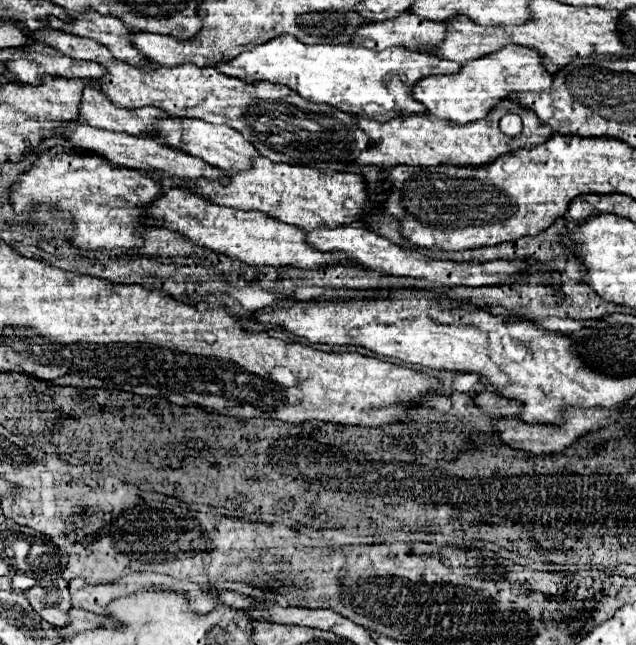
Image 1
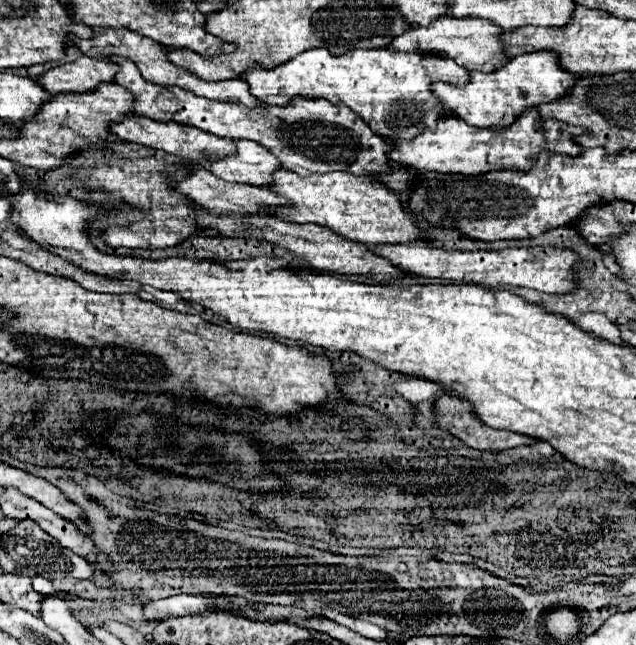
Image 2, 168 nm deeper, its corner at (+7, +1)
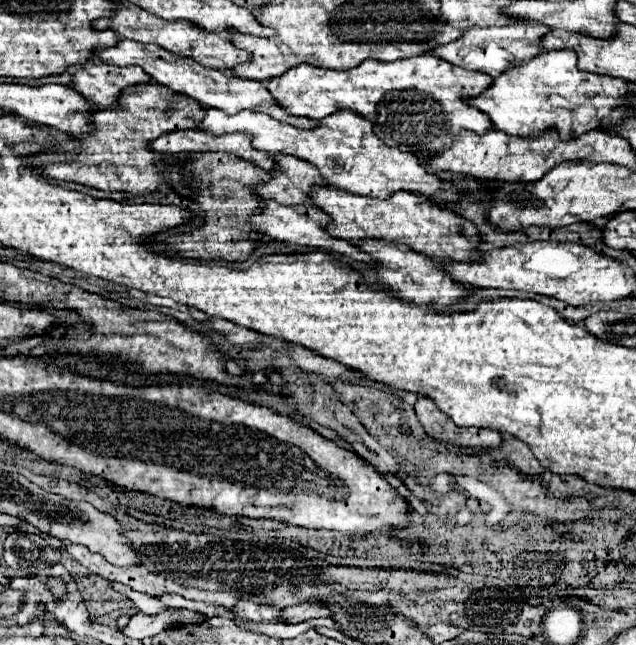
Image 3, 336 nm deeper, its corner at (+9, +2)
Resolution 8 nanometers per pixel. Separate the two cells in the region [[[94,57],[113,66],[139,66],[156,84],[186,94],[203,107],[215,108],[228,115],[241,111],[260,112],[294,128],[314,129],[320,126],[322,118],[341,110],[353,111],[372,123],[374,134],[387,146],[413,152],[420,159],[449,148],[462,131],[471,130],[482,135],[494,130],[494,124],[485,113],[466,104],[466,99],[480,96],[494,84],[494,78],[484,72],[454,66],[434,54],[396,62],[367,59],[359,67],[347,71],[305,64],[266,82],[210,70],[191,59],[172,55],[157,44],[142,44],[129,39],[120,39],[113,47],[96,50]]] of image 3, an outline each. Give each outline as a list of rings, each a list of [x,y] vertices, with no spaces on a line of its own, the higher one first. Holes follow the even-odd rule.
[[[120,39],[120,42],[113,47],[96,50],[94,57],[113,66],[139,66],[151,76],[152,81],[155,81],[156,84],[162,84],[179,94],[186,94],[205,108],[215,108],[228,115],[235,115],[241,111],[260,112],[299,129],[314,129],[320,126],[320,121],[288,114],[284,108],[280,107],[278,100],[269,93],[265,82],[246,80],[237,78],[229,72],[210,70],[191,59],[172,55],[172,52],[163,50],[157,44],[142,44],[135,40]]]
[[[434,54],[414,56],[396,62],[367,59],[359,64],[359,67],[347,71],[317,68],[305,64],[293,67],[283,76],[272,78],[265,83],[269,93],[278,100],[280,107],[292,116],[321,121],[322,118],[341,110],[353,111],[372,123],[374,134],[387,146],[413,152],[420,159],[425,158],[427,154],[435,155],[449,148],[454,138],[462,131],[471,130],[482,135],[489,130],[494,130],[494,124],[485,113],[466,104],[466,99],[480,96],[487,87],[494,84],[494,78],[484,75],[484,72],[454,66]]]

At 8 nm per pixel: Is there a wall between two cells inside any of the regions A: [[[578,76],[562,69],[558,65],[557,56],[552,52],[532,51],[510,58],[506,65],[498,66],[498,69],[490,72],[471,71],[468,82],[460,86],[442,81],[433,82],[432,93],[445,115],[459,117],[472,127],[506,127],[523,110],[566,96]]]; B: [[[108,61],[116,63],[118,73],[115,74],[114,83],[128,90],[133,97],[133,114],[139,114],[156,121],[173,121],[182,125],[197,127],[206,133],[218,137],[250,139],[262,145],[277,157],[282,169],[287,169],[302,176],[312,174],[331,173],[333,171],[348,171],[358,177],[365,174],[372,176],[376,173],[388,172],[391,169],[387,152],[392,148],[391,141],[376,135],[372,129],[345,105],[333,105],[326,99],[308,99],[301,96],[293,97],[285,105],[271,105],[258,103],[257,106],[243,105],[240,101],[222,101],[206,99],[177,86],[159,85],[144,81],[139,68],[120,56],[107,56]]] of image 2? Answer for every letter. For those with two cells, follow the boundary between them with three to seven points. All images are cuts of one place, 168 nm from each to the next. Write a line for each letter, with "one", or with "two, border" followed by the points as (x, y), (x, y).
A: one
B: one

